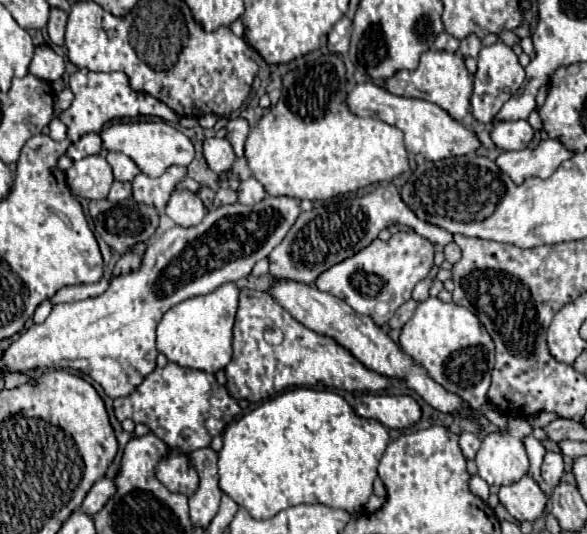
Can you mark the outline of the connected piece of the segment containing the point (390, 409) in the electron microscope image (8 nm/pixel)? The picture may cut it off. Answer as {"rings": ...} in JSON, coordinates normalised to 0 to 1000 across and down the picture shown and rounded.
{"rings":[[[615,738],[605,745],[605,775],[646,787],[659,801],[693,801],[714,790],[717,764],[700,742]]]}

